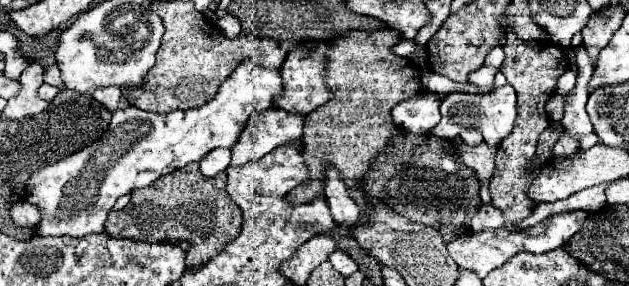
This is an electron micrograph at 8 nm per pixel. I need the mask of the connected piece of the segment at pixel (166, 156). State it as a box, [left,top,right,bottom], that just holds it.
[26,57,282,237]

